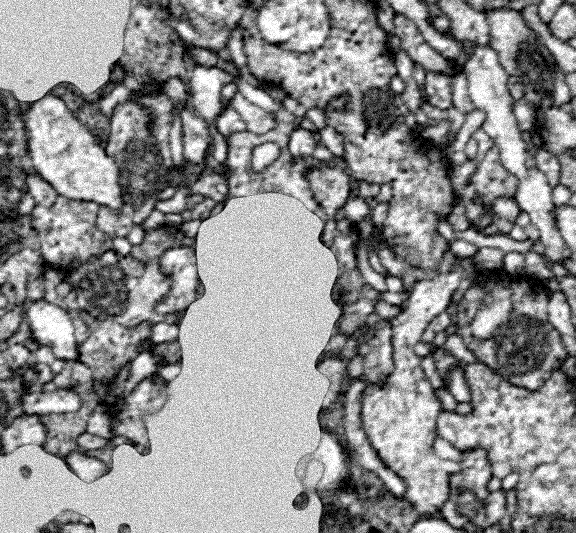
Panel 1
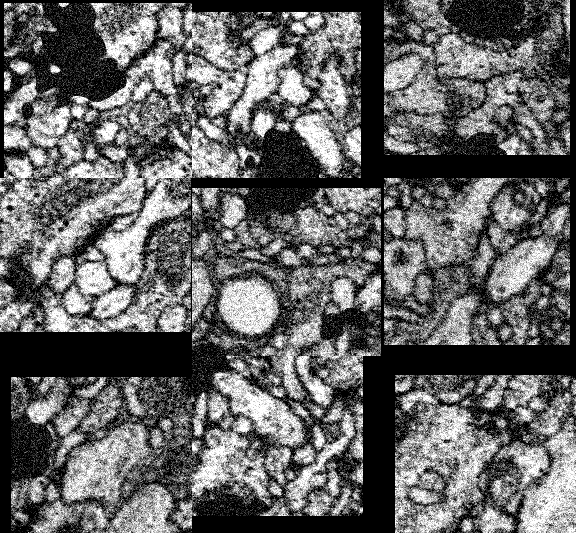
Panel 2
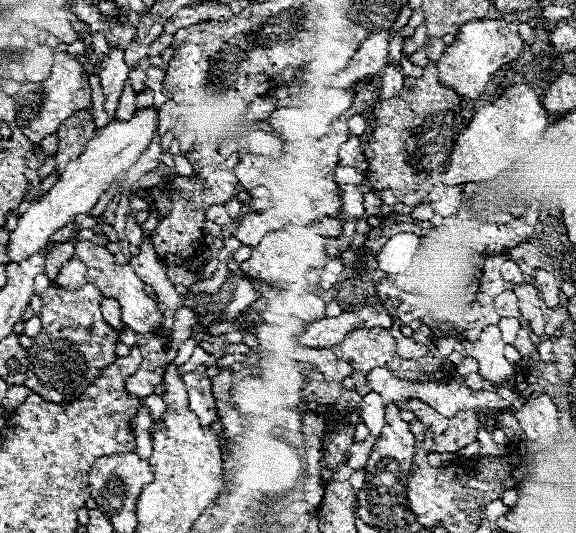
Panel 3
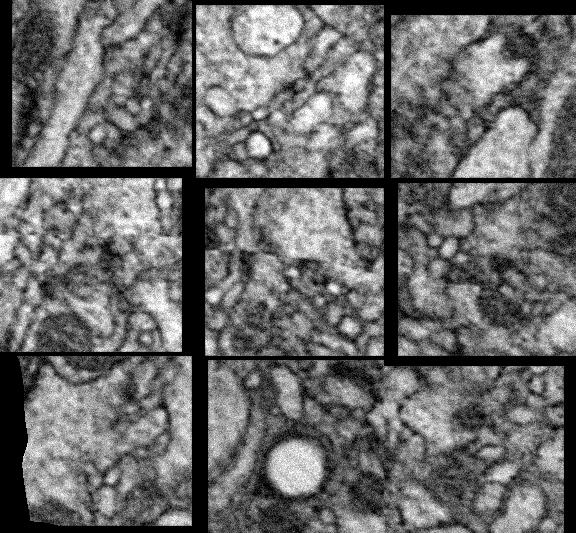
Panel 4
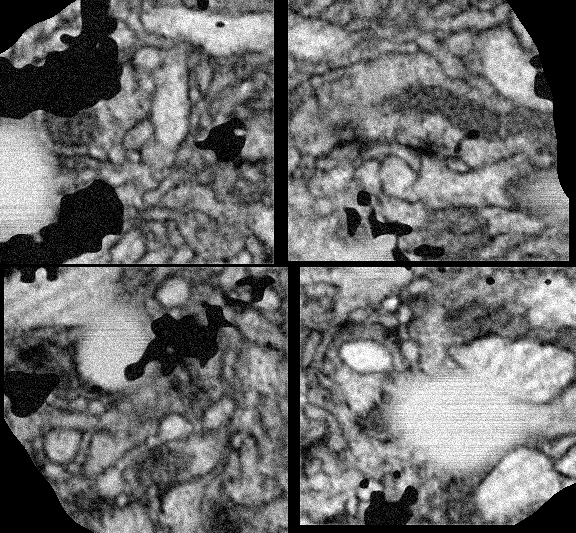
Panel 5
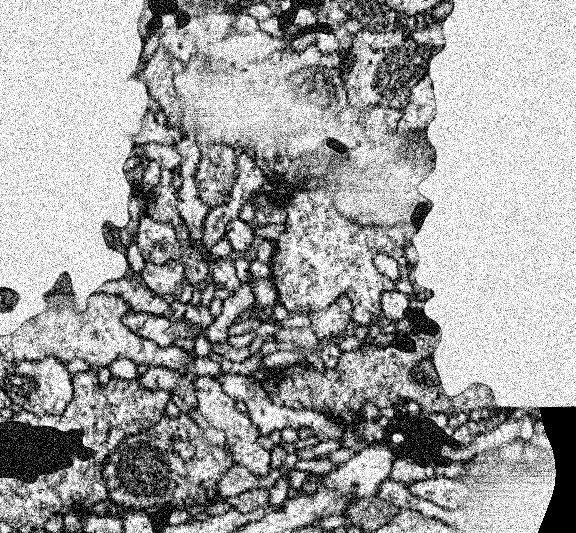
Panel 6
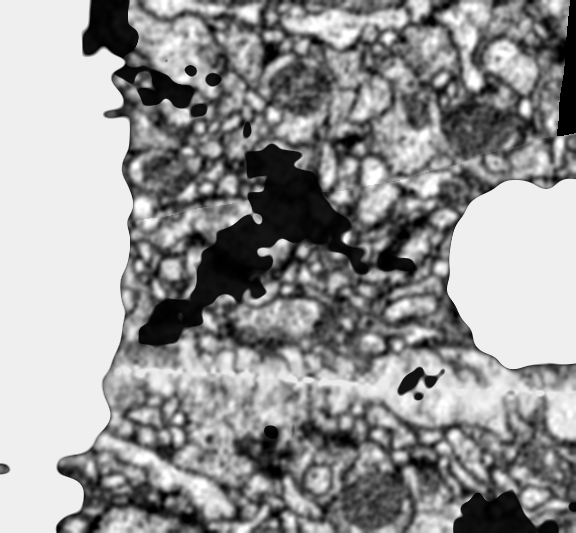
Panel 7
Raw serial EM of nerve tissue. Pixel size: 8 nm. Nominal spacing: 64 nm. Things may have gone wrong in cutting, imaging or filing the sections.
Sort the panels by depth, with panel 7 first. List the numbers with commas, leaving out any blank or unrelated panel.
7, 4, 1, 6, 3, 5, 2

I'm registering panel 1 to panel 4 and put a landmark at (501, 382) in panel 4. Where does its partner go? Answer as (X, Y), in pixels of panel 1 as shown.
(81, 370)

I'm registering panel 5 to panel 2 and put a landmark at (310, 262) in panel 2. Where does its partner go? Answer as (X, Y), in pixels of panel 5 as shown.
(175, 384)

